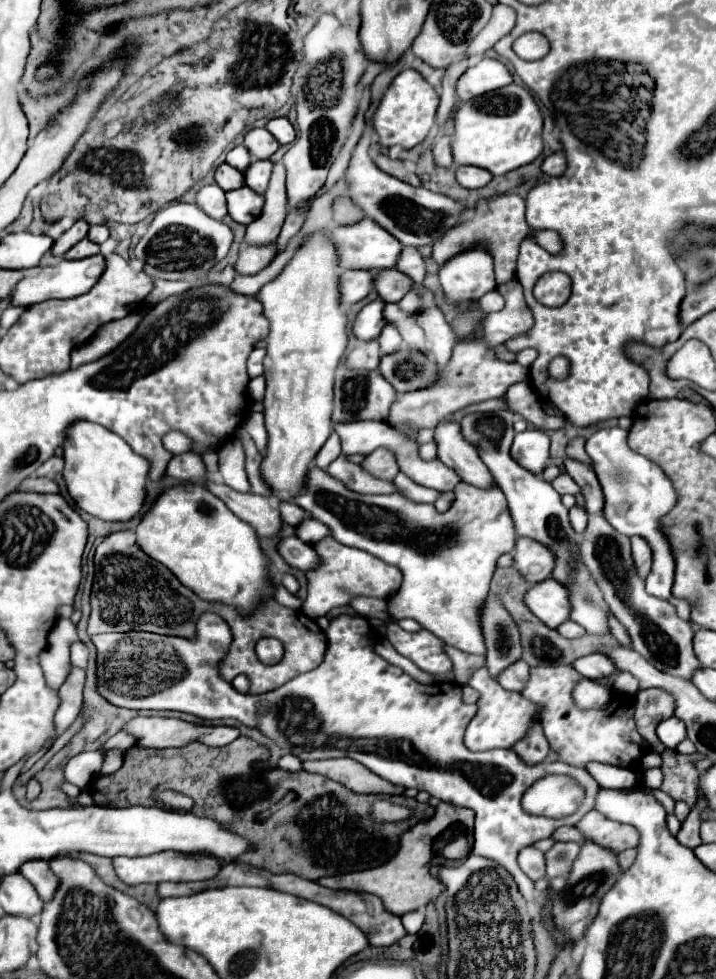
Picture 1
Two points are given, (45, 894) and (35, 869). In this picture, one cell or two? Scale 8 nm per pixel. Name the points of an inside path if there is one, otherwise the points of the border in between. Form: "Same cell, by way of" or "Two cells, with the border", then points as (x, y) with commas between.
Same cell, by way of (43, 882)

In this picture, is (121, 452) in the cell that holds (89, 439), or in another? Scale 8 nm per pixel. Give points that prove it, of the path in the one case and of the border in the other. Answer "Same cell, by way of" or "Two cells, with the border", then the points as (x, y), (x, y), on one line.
Same cell, by way of (105, 445)

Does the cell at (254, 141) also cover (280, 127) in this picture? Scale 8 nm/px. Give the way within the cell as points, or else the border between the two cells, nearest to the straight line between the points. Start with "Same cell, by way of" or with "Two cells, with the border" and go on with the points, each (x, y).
Two cells, with the border (265, 127), (281, 142), (282, 146)

